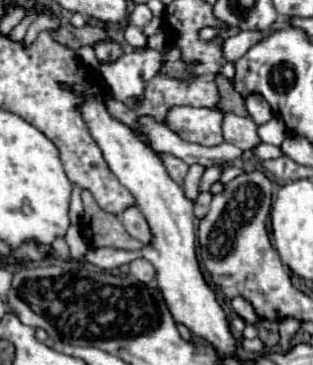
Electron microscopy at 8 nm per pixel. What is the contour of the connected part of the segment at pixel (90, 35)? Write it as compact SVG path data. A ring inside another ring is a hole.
M60 25L58 29L54 29L50 33L58 43L62 43L74 51L78 51L84 45L94 45L94 41L100 41L102 37L106 37L104 29L94 27L94 25L84 25L82 29L74 27L74 25Z

